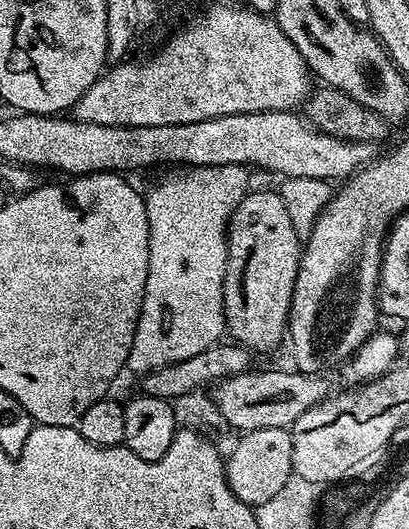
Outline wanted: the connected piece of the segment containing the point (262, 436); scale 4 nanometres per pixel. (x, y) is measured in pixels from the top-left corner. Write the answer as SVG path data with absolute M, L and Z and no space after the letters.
M260 428L247 430L239 438L242 439L231 448L230 454L228 450L228 457L225 459L228 488L244 504L257 508L272 500L294 474L290 432L289 429Z

